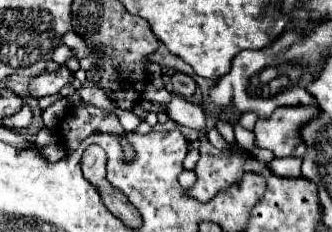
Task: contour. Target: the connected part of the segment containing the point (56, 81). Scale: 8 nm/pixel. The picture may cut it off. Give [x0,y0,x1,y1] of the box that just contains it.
[30,65,74,97]

